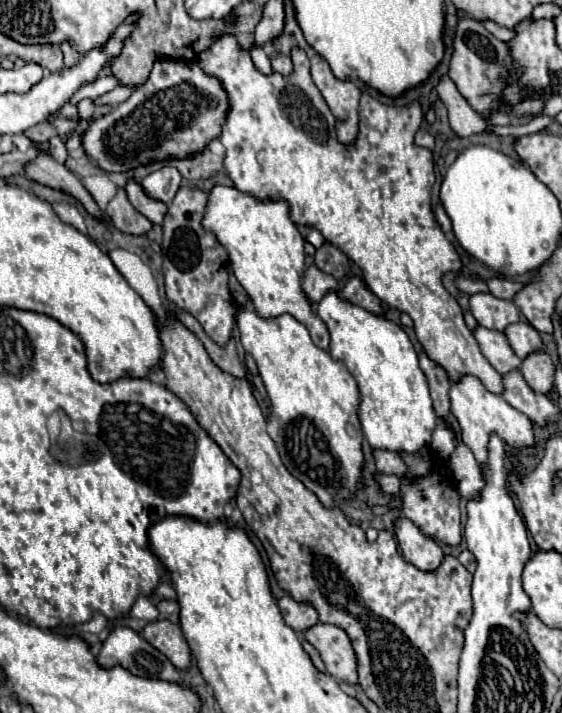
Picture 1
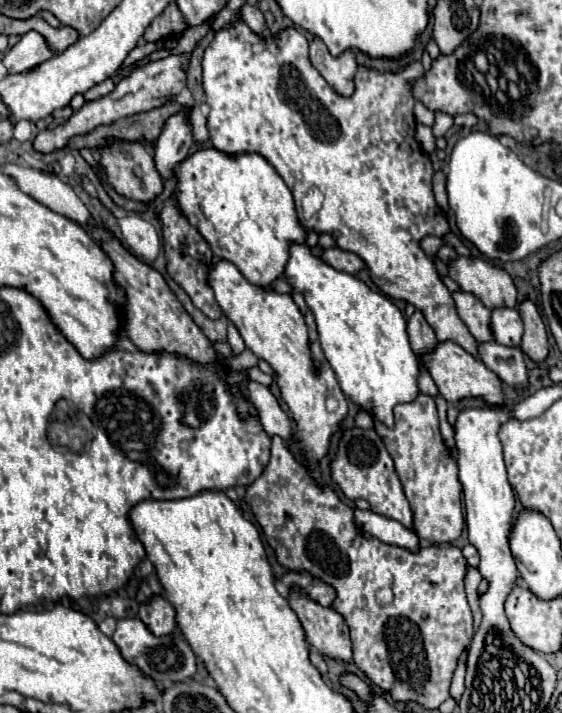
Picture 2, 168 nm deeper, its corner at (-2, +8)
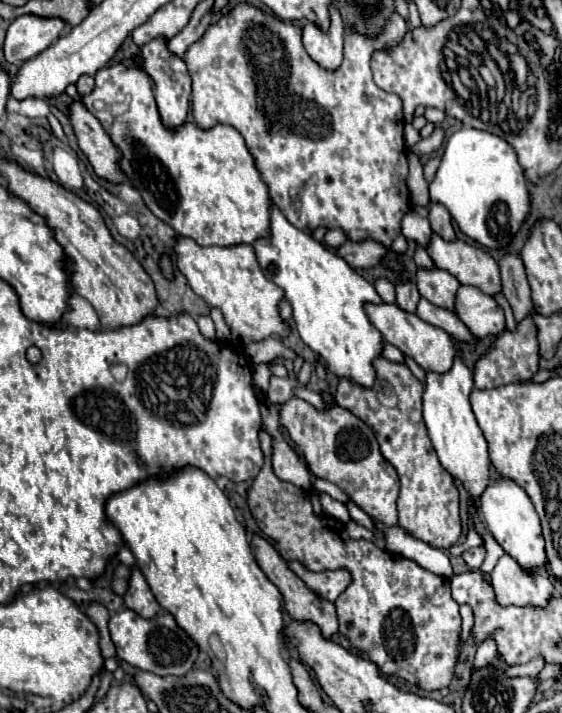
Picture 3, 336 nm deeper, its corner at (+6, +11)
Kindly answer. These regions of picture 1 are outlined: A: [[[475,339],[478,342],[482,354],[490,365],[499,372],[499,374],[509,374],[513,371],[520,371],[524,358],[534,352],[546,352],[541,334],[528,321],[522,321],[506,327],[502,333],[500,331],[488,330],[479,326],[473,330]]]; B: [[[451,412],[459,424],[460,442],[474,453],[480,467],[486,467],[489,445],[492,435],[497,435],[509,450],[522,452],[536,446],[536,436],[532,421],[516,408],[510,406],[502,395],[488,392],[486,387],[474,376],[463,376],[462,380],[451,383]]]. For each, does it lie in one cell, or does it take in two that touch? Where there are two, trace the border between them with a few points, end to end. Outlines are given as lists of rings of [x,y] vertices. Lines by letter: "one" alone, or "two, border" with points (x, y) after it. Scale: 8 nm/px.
A: two, border (503, 333), (509, 346), (522, 359)
B: one

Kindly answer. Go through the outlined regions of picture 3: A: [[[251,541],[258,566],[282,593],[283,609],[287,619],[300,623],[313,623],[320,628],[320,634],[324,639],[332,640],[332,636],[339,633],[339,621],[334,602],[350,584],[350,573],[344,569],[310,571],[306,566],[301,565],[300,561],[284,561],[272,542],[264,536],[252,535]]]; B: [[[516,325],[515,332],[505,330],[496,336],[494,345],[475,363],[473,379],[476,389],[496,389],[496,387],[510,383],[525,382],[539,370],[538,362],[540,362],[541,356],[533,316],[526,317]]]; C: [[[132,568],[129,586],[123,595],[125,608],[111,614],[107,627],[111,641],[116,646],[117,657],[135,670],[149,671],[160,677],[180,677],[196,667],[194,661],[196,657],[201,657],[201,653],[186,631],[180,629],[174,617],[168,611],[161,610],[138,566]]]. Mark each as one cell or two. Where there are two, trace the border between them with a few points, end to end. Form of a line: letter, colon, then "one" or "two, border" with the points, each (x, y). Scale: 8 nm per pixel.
A: two, border (287, 562), (287, 566), (307, 586), (318, 595), (333, 602)
B: one
C: two, border (125, 608), (127, 607), (145, 618), (153, 617), (160, 609)

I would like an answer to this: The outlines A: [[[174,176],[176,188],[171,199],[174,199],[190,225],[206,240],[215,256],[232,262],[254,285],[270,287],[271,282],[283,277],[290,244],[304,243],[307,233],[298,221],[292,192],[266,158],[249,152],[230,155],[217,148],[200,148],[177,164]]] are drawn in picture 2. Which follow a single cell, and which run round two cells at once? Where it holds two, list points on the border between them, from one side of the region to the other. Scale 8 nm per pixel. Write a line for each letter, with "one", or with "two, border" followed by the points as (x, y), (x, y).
A: one

